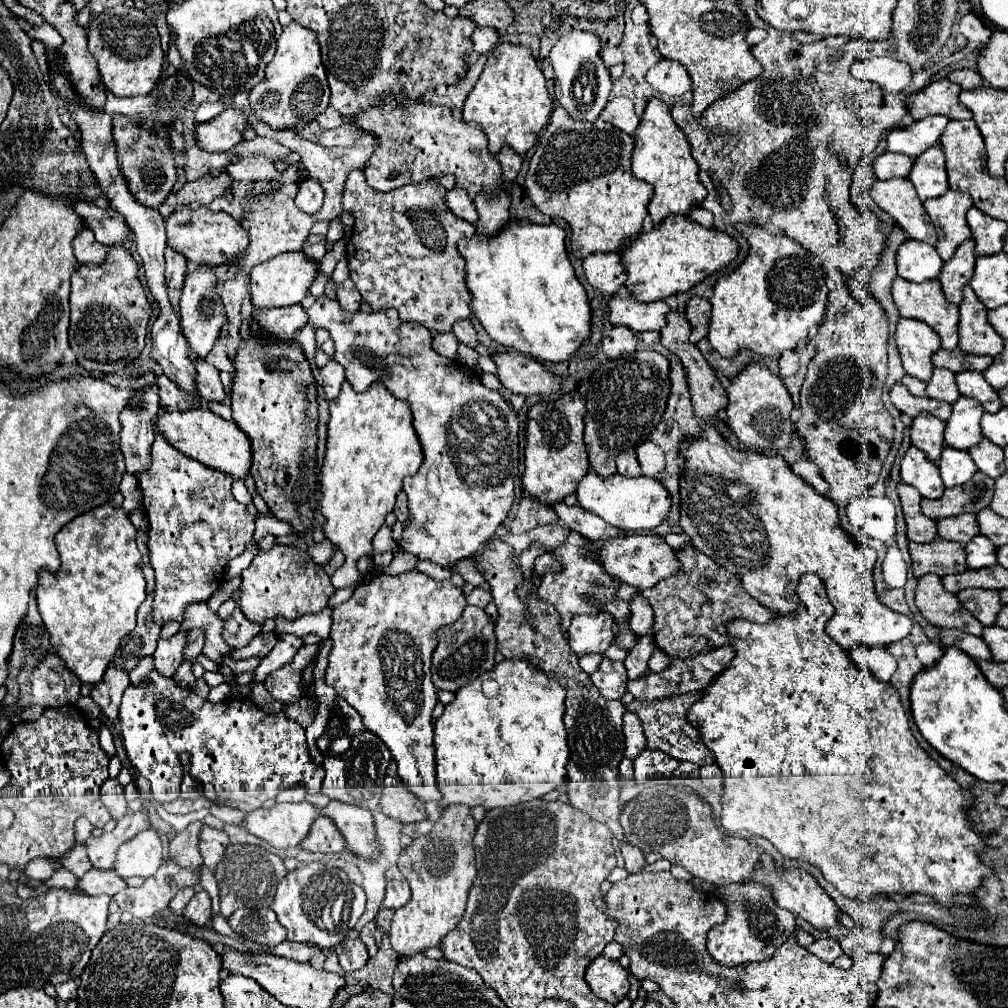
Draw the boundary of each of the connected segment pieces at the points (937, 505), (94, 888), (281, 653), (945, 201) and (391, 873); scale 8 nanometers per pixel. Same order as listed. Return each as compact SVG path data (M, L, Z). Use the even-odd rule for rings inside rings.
M976 472L972 480L968 480L968 484L946 488L942 498L936 498L936 500L924 498L920 502L920 508L924 516L932 520L958 516L962 512L978 514L990 504L992 494L994 494L994 480L990 476L984 476L984 472Z
M90 870L78 880L74 890L88 894L88 896L98 896L98 894L114 896L124 886L126 886L124 880L114 870Z
M280 634L278 644L274 646L274 650L266 658L260 660L260 666L256 668L256 678L254 680L264 682L264 678L268 674L272 674L274 670L278 670L284 664L288 664L296 656L296 652L298 652L298 648L302 644L304 644L302 638L296 636L296 634Z
M948 190L944 196L926 200L924 208L938 232L936 250L942 260L950 260L958 244L972 238L966 222L966 212L972 208L972 198L968 194Z
M392 866L388 872L386 872L386 898L384 898L384 908L392 908L392 910L398 910L400 906L404 906L412 892L410 892L410 886L408 886L408 880L402 876L402 872Z

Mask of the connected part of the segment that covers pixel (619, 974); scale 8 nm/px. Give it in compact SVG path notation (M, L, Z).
M604 956L592 960L586 970L586 982L598 998L610 1002L612 1006L626 998L630 990L628 972L616 960L606 960Z

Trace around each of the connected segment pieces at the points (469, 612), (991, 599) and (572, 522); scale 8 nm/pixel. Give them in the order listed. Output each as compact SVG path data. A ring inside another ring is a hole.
M466 606L460 620L456 620L450 626L440 628L438 646L432 654L432 682L434 682L434 686L438 690L456 692L458 688L476 680L484 672L492 670L494 652L496 652L494 622L488 618L488 614L484 610L480 610L476 606Z
M960 590L958 600L962 606L982 624L982 626L992 626L996 620L996 614L1002 608L1000 596L996 590Z
M556 502L552 504L552 508L562 518L562 522L568 526L568 530L582 534L588 540L610 540L610 538L616 538L616 534L620 534L618 528L608 526L600 516L580 506L568 506L564 502Z

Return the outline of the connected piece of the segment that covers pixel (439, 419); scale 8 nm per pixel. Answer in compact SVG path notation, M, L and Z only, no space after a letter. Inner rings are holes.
M324 294L316 298L316 302L306 310L308 314L308 324L312 324L314 328L324 328L330 332L334 344L336 344L336 354L334 354L334 360L346 368L344 374L346 374L346 380L348 384L356 390L356 392L364 392L372 382L382 382L398 400L404 400L410 404L410 410L412 410L412 424L414 424L414 430L416 430L416 436L420 440L420 446L422 446L422 452L424 452L424 462L420 466L420 470L406 478L404 480L404 490L408 494L408 512L410 512L410 518L408 518L408 524L404 524L404 530L402 530L402 540L400 540L400 548L418 556L418 560L430 560L434 564L440 564L440 566L452 566L456 564L458 560L464 560L464 558L472 558L496 532L496 528L504 522L512 502L514 502L514 478L518 474L518 416L512 412L512 406L494 390L488 390L480 378L468 370L466 366L462 364L456 364L454 360L450 358L444 358L440 354L436 354L432 350L432 344L430 344L430 332L428 328L416 324L416 322L402 322L398 318L398 312L392 310L392 308L382 308L378 312L344 312L338 304L338 300L330 300L326 298Z

